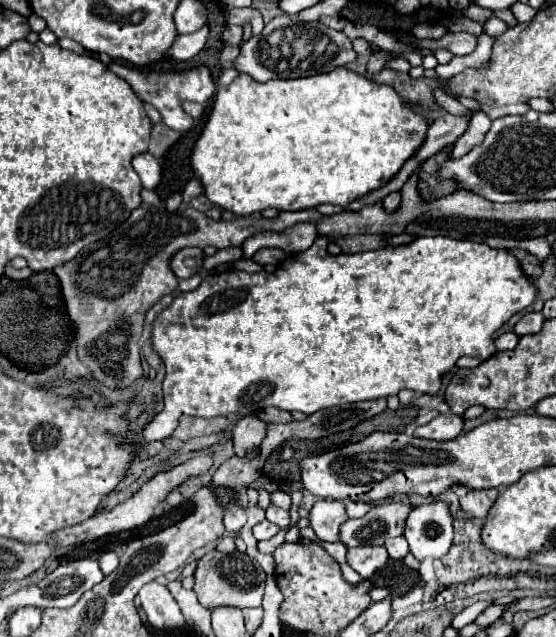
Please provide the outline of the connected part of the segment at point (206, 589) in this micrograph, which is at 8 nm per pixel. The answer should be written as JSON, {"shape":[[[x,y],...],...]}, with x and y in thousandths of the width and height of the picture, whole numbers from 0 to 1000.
{"shape":[[[381,863],[367,870],[353,882],[349,895],[349,929],[356,932],[356,945],[371,951],[374,958],[385,958],[392,951],[424,951],[424,954],[453,954],[471,948],[471,932],[475,932],[475,911],[478,901],[468,892],[460,879],[453,879],[439,867],[414,867],[399,870],[392,863]]]}

